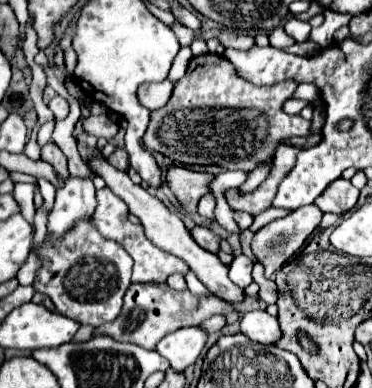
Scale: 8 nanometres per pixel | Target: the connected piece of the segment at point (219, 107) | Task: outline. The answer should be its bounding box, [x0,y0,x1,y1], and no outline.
[143,54,309,170]

